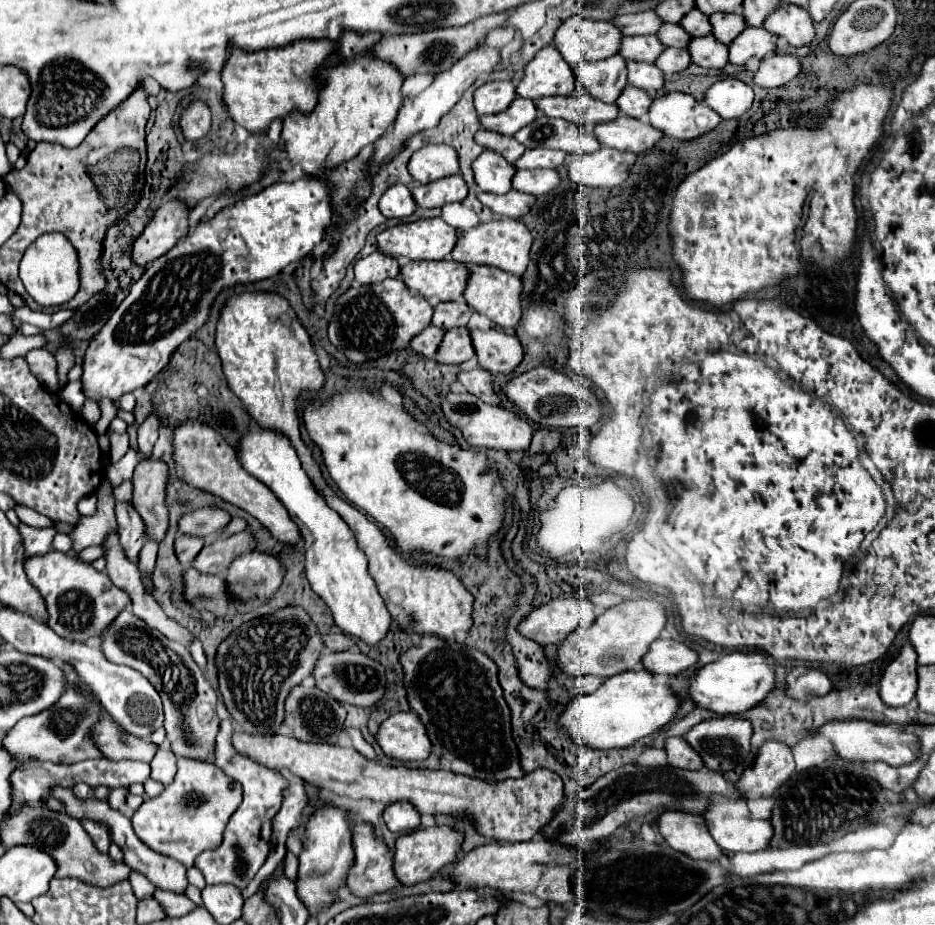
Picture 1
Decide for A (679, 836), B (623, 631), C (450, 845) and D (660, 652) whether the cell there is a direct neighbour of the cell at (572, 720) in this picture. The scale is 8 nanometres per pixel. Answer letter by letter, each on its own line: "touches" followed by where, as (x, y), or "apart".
A: apart
B: touches (623, 671)
C: apart
D: touches (648, 671)

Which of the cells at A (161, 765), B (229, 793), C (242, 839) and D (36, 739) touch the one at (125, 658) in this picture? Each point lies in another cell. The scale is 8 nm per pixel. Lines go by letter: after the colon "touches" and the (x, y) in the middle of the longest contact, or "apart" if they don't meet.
A: touches (173, 752)
B: touches (195, 759)
C: touches (215, 740)
D: apart

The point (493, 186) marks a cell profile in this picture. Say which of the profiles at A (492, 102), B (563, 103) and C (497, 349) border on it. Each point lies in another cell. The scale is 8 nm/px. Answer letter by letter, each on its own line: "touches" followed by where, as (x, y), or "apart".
A: apart
B: apart
C: apart

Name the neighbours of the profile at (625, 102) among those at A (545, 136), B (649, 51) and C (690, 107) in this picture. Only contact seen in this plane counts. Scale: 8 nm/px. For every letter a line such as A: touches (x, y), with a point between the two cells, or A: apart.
A: apart
B: apart
C: touches (648, 108)

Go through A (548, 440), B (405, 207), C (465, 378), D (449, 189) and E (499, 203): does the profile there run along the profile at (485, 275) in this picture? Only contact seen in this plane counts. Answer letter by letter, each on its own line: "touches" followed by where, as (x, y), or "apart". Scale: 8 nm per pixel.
A: apart
B: apart
C: apart
D: apart
E: apart

